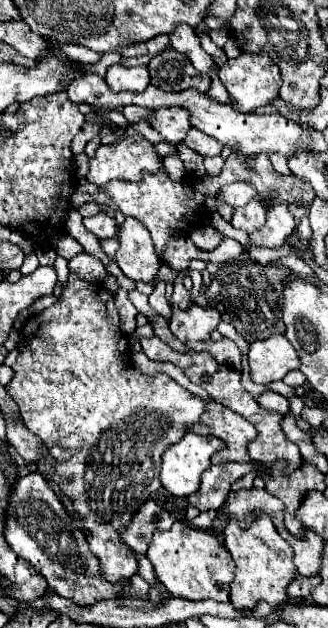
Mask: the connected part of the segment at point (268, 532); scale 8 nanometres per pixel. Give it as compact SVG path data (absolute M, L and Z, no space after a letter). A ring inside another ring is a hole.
M259 516L249 528L241 528L239 522L227 520L225 548L235 562L235 578L231 582L231 604L237 610L253 610L259 602L279 606L287 598L285 588L297 576L293 566L293 548L277 534L269 516Z

